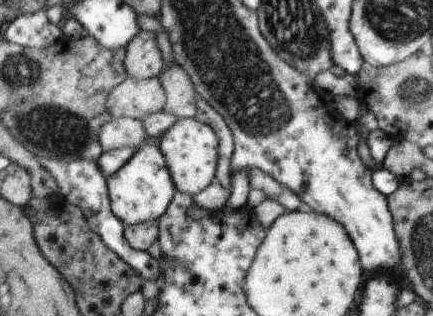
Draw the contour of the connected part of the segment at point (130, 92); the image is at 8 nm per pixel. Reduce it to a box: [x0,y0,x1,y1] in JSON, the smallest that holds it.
[105,77,165,120]

